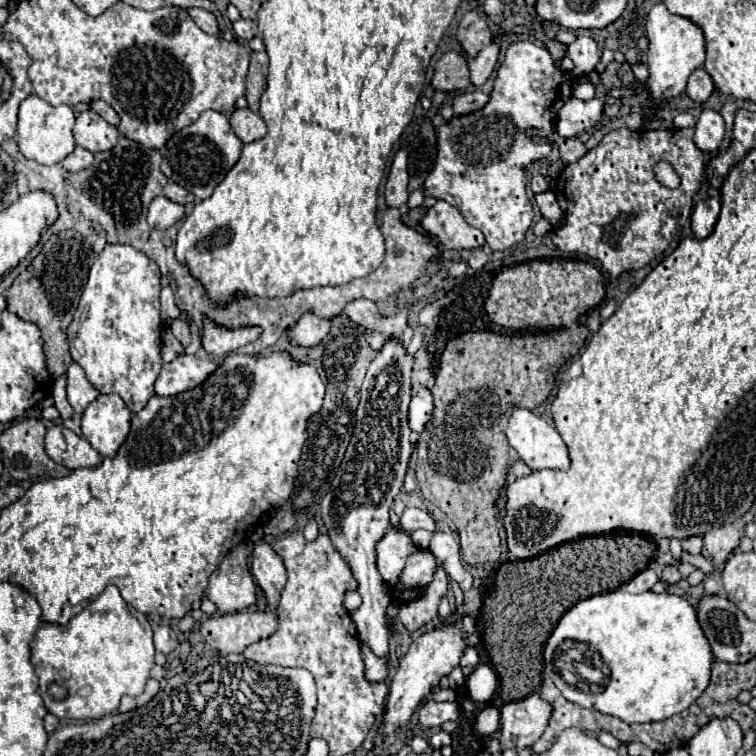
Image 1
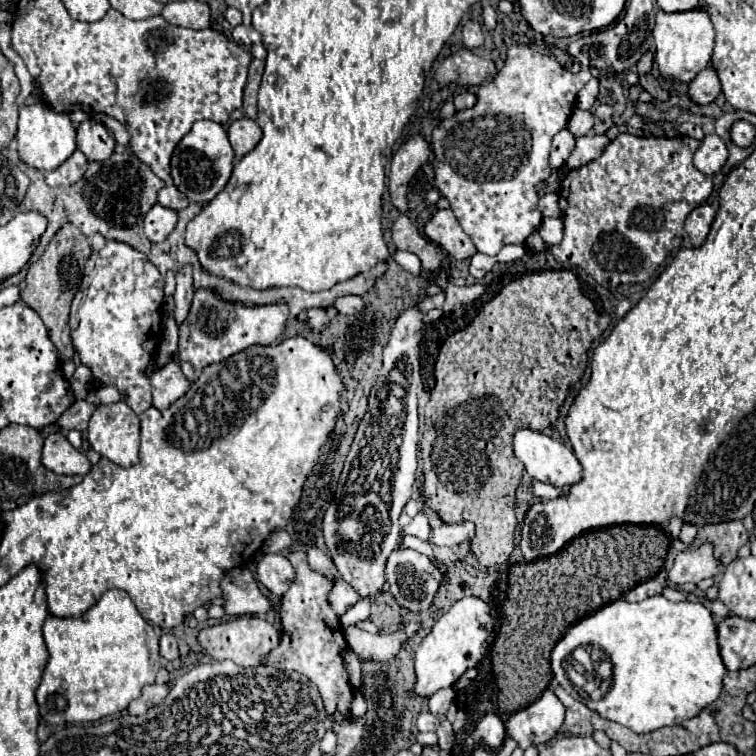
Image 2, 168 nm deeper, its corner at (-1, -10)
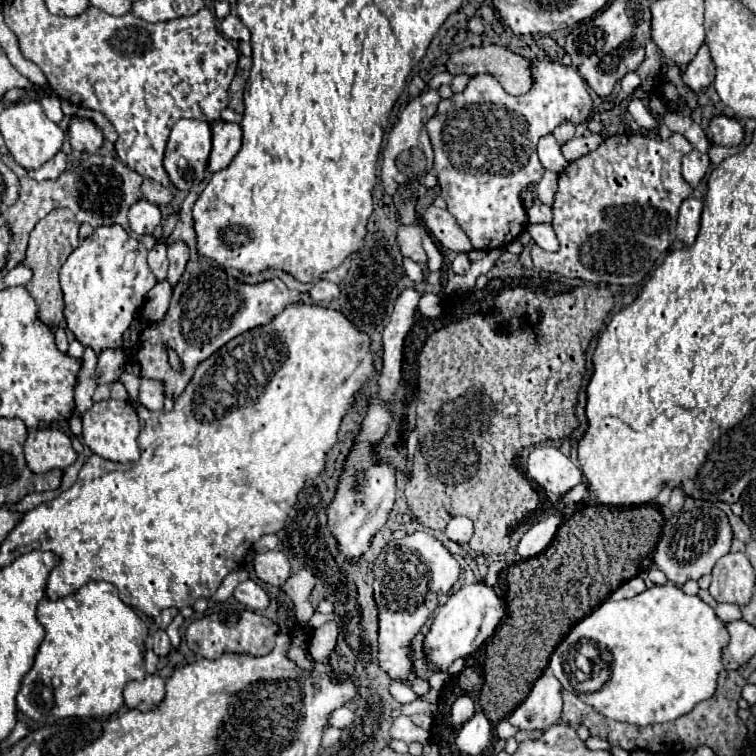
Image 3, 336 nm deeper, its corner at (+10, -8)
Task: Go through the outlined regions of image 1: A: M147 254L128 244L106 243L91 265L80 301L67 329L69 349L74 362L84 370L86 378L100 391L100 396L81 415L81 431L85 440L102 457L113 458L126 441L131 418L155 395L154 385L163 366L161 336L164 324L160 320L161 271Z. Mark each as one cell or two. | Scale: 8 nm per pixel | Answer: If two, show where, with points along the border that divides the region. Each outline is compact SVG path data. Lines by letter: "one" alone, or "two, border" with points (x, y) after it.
A: two, border (100, 393), (116, 393), (132, 415)

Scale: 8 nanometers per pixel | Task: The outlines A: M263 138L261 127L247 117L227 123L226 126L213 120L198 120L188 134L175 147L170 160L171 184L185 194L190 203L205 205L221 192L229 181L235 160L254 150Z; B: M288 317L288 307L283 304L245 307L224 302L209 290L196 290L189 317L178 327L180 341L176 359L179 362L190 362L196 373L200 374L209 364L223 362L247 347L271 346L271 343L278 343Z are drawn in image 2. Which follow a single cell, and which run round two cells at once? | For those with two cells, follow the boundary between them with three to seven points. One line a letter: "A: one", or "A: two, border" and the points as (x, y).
A: two, border (225, 126), (228, 142), (233, 150), (235, 159)
B: one

